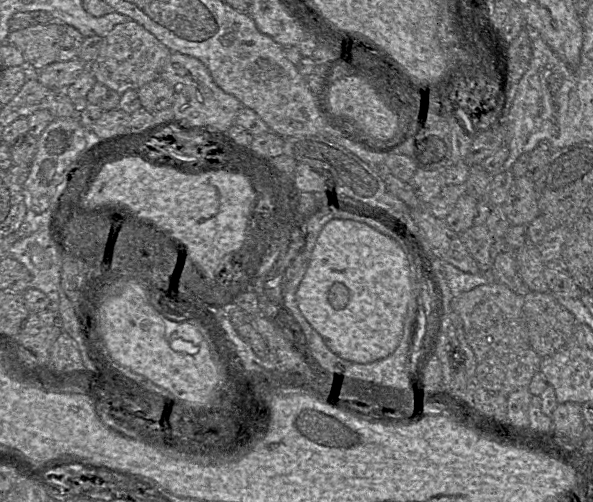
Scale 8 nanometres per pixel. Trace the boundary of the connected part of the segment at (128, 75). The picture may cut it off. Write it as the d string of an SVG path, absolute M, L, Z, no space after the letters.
M130 21L116 25L103 38L97 58L88 70L98 83L109 90L123 94L127 90L139 90L145 84L160 77L171 51L140 24Z

